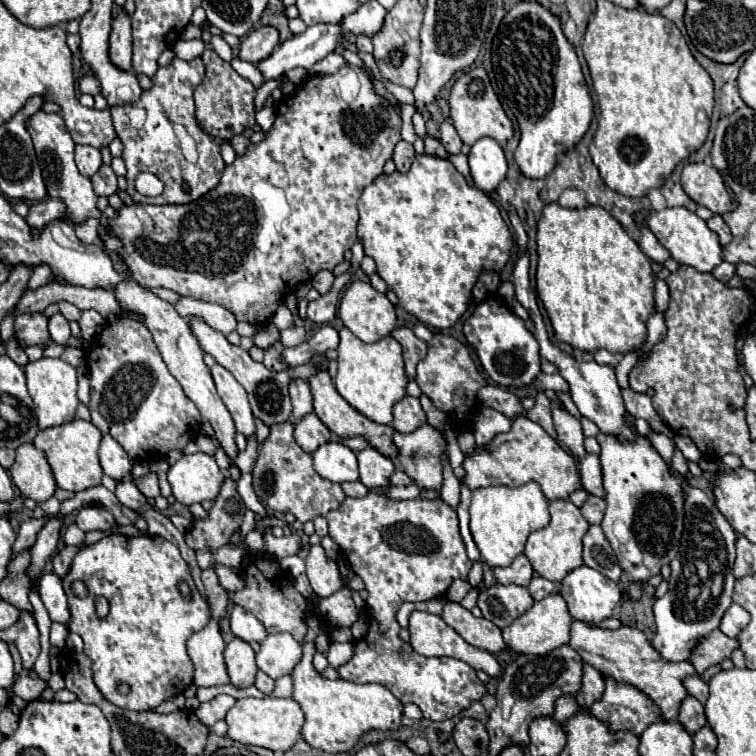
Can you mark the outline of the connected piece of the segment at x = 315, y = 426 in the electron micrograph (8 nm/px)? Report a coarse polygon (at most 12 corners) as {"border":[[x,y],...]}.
{"border":[[314,413],[296,423],[294,439],[314,453],[332,437]]}

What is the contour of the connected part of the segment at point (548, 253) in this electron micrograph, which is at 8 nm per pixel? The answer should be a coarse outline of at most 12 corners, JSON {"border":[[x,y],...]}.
{"border":[[548,203],[536,291],[558,341],[628,353],[650,259],[602,207]]}

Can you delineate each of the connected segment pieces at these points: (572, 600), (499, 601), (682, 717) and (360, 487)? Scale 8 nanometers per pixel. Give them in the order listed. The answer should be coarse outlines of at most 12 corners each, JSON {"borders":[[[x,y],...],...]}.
{"borders":[[[586,565],[560,581],[572,619],[612,617],[620,585]],[[492,585],[478,595],[484,619],[510,625],[534,599],[520,585]],[[686,697],[678,721],[688,733],[706,725],[704,705]],[[342,483],[342,489],[348,497],[368,495],[364,483]]]}

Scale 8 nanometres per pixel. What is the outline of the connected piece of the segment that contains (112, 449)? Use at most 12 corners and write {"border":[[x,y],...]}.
{"border":[[112,435],[100,441],[104,473],[120,481],[132,469],[120,443]]}

